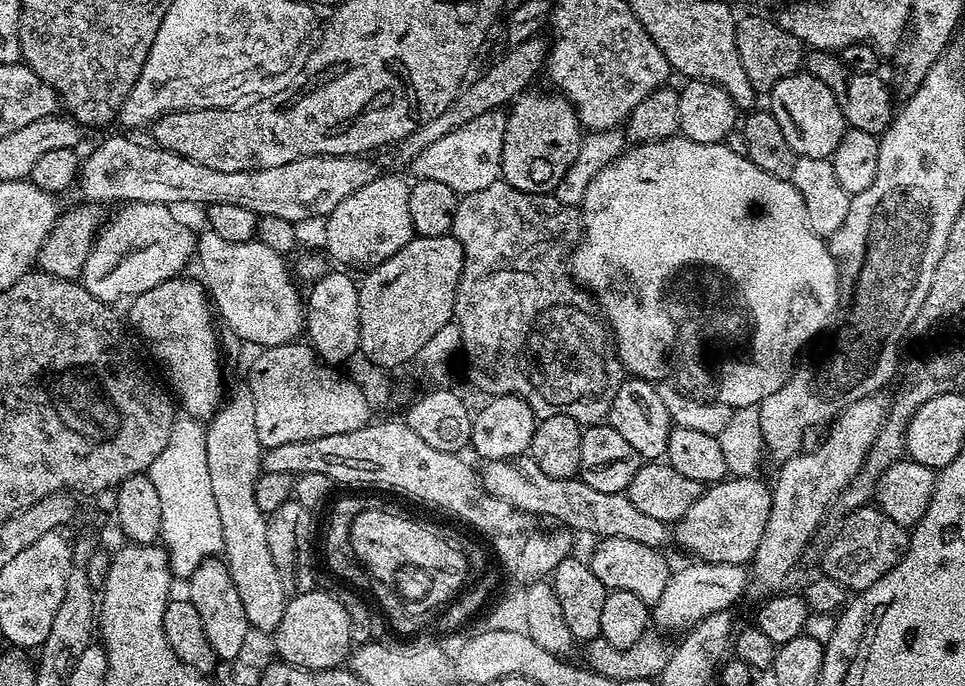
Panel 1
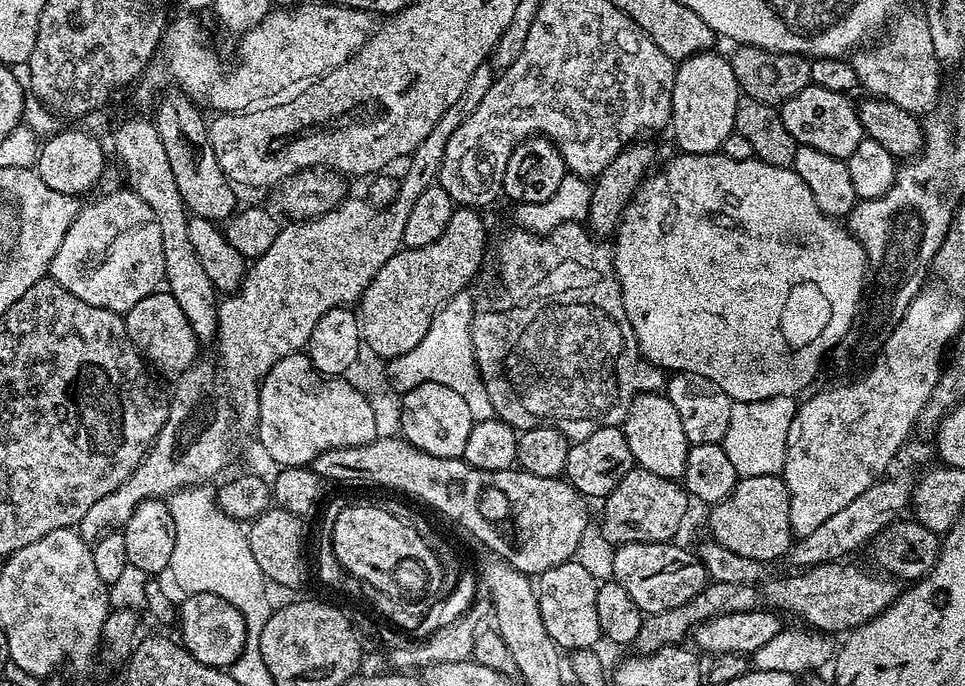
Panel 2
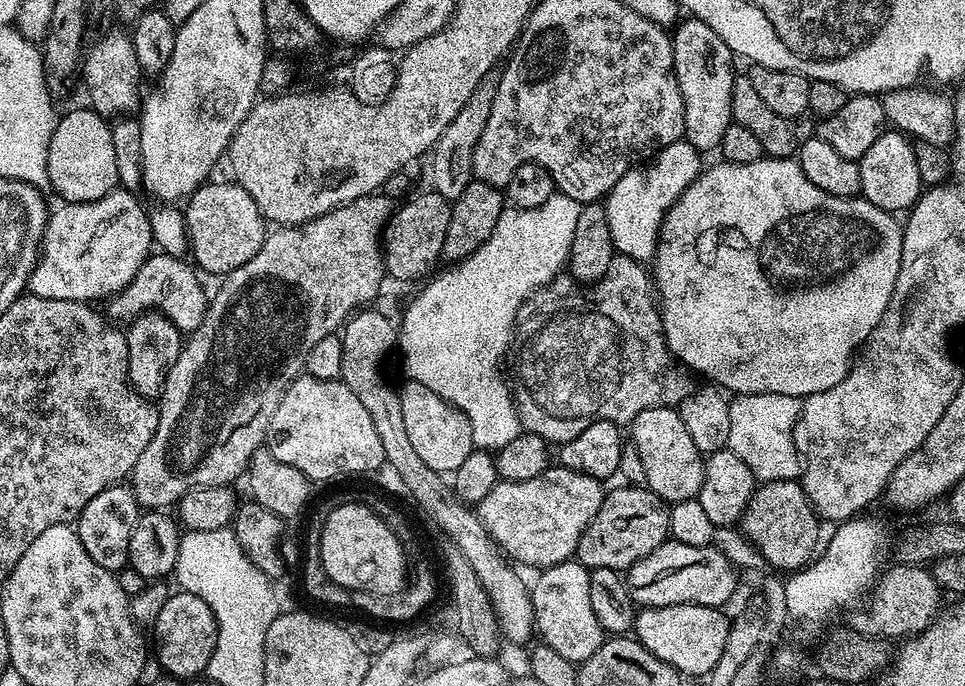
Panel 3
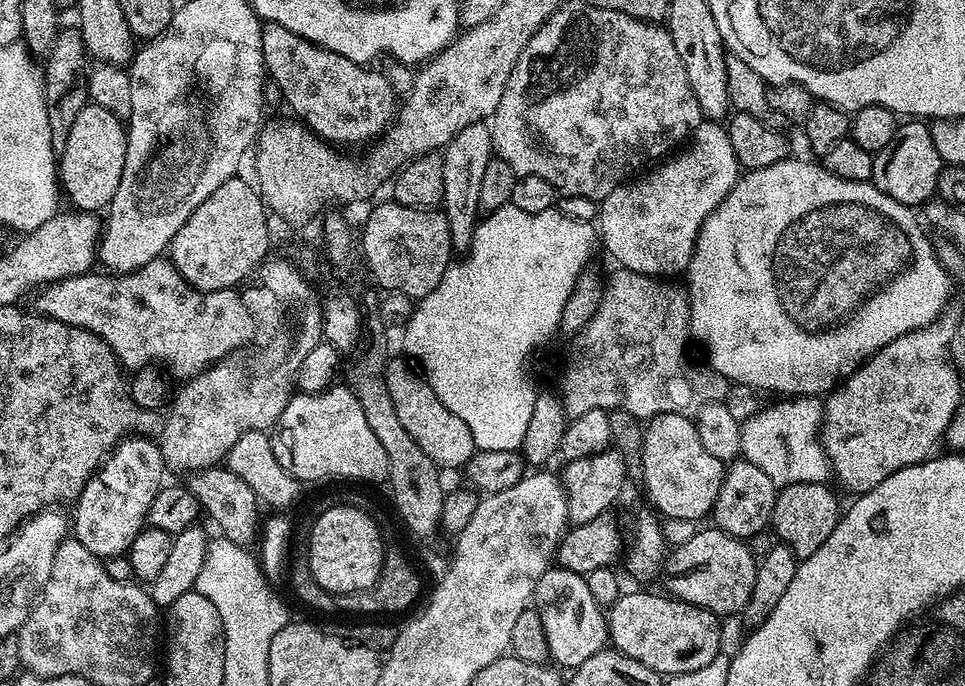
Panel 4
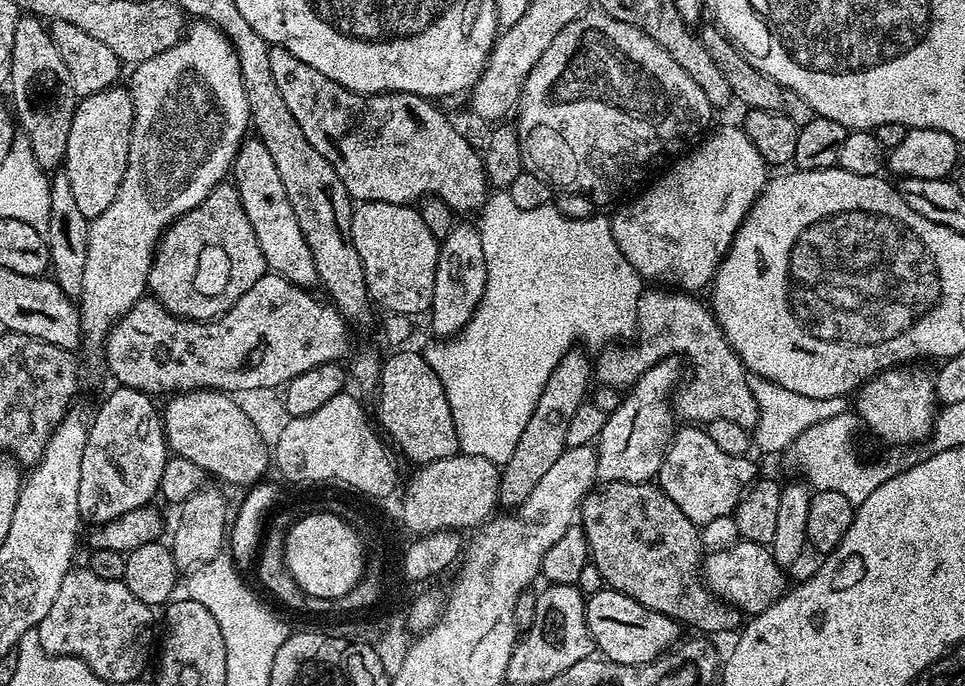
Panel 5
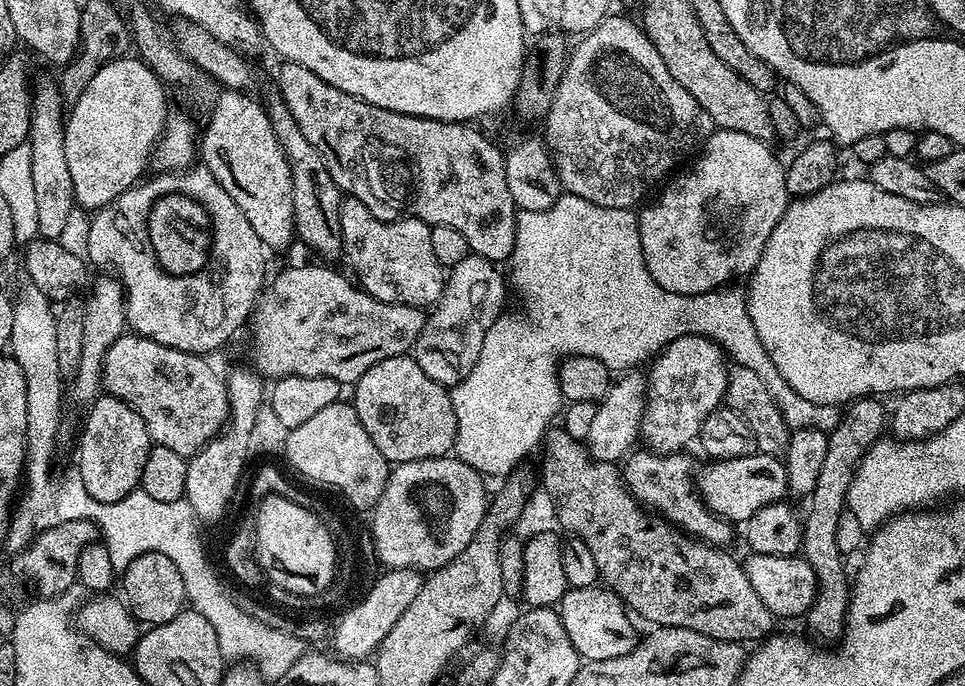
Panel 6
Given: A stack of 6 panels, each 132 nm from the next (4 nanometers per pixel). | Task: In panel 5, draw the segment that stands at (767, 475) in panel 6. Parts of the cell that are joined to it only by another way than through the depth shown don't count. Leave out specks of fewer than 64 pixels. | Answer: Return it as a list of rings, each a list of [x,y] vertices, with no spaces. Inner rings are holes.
[[[680,426],[675,429],[672,441],[664,455],[660,467],[658,487],[664,491],[666,498],[690,518],[697,526],[712,524],[723,516],[731,517],[736,511],[740,497],[757,479],[756,468],[748,456],[726,454],[721,450],[710,434],[700,426]]]

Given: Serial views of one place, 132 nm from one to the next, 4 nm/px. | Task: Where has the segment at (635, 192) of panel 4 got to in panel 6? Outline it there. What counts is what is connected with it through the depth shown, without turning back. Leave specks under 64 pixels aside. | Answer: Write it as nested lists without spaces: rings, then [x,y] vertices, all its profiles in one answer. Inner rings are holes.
[[[722,128],[713,131],[712,135],[704,141],[699,151],[695,153],[694,159],[691,161],[693,164],[685,172],[677,171],[659,189],[659,192],[661,191],[660,197],[657,200],[649,199],[639,209],[638,234],[642,238],[642,254],[646,258],[646,266],[654,278],[654,282],[658,282],[658,286],[662,286],[662,290],[670,290],[674,294],[682,294],[683,296],[712,292],[715,288],[722,288],[739,281],[736,280],[739,276],[747,277],[758,266],[758,258],[762,258],[762,250],[766,246],[766,242],[770,238],[774,226],[778,226],[782,214],[788,209],[790,203],[790,197],[786,190],[786,178],[784,177],[786,171],[785,165],[783,163],[780,165],[779,158],[768,147],[769,145],[765,141],[758,138],[750,138],[750,134],[738,134],[738,130],[726,130]]]

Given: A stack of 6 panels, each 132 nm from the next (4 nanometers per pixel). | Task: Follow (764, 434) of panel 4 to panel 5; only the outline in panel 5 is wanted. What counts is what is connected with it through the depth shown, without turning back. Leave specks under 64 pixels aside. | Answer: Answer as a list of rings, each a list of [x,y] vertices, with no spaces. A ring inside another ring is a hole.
[[[851,410],[810,426],[790,447],[793,462],[805,476],[801,477],[816,492],[834,490],[834,494],[842,494],[842,498],[846,498],[853,506],[866,502],[866,498],[870,498],[870,494],[874,494],[874,490],[878,490],[882,482],[903,472],[910,463],[909,457],[892,456],[889,460],[872,460],[869,464],[863,464],[852,449],[852,435],[858,430],[861,431],[861,428],[860,417]]]

